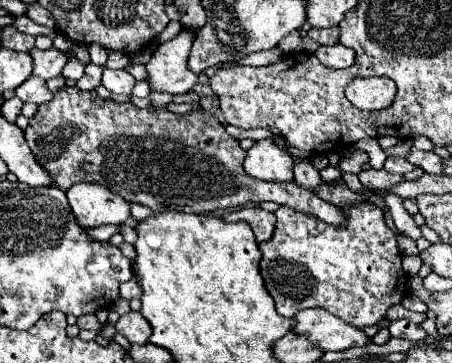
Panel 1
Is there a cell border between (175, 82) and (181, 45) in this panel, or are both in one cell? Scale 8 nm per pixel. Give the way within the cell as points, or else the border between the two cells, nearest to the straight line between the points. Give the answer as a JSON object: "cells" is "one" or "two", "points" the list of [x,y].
{"cells":"one","points":[[172,58]]}

